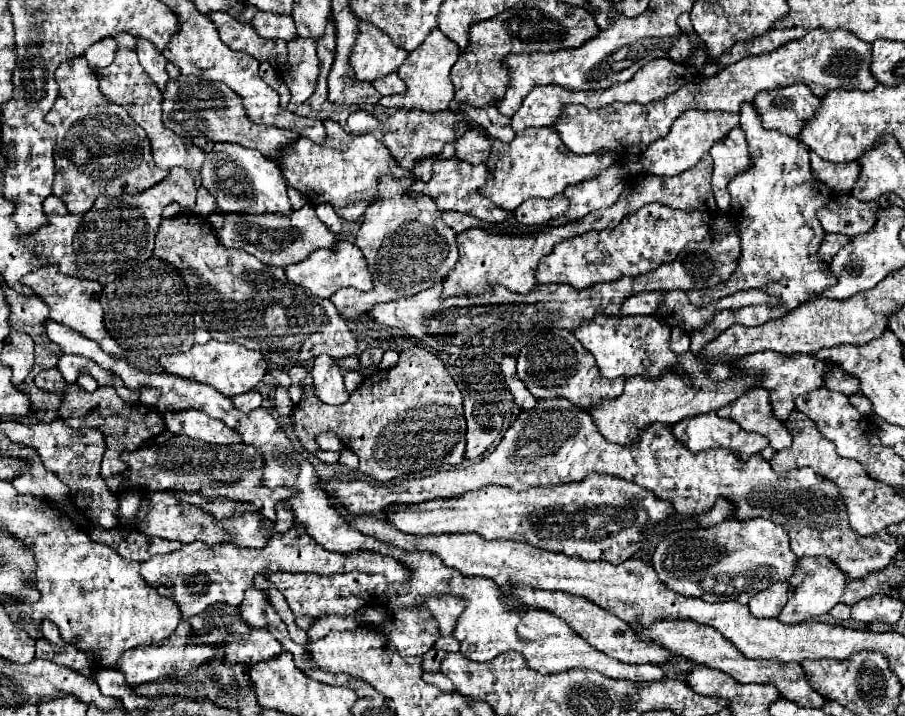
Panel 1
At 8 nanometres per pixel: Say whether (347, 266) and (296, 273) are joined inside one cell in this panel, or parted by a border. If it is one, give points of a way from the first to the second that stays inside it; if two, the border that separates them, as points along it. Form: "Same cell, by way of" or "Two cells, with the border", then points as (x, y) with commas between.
Same cell, by way of (321, 271)

